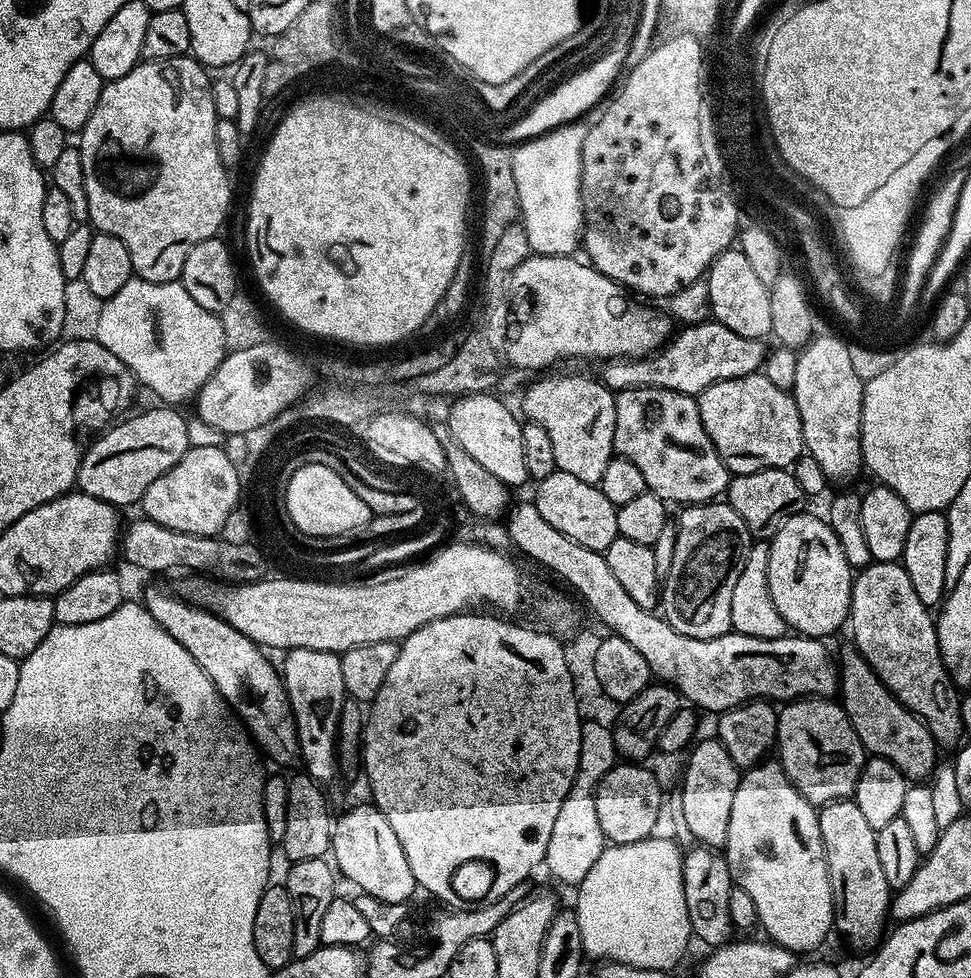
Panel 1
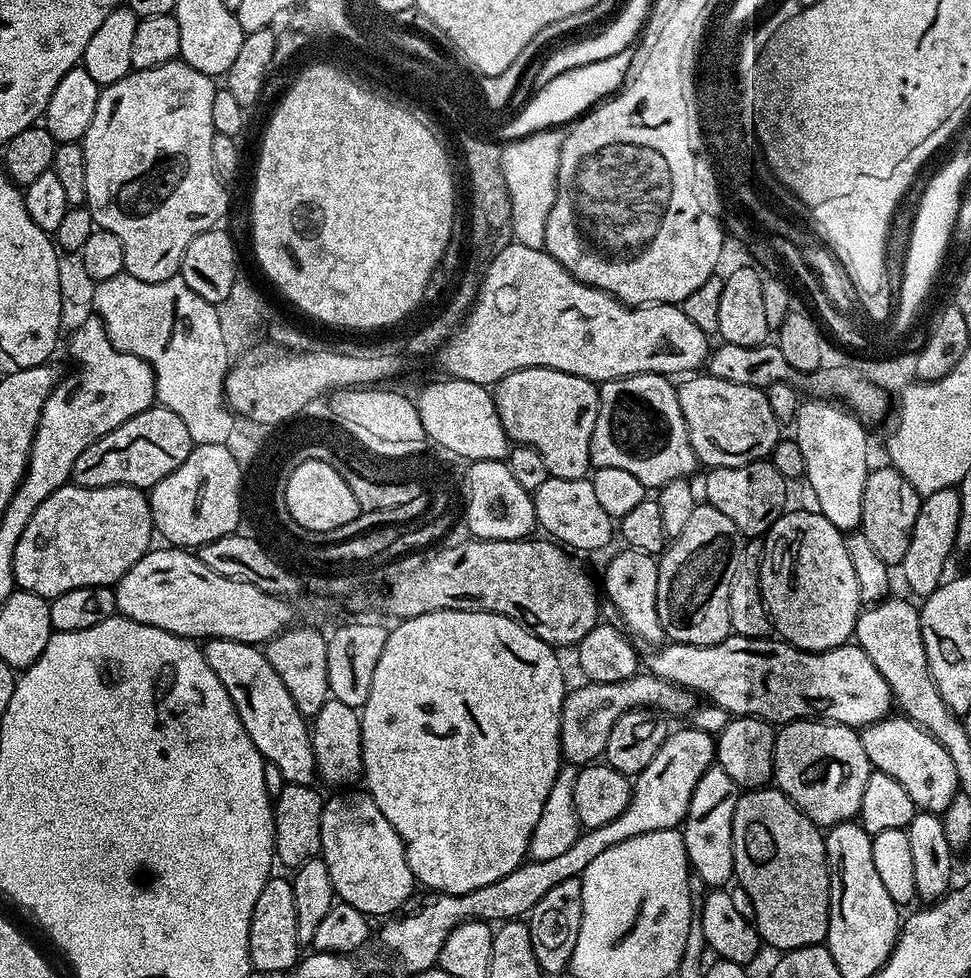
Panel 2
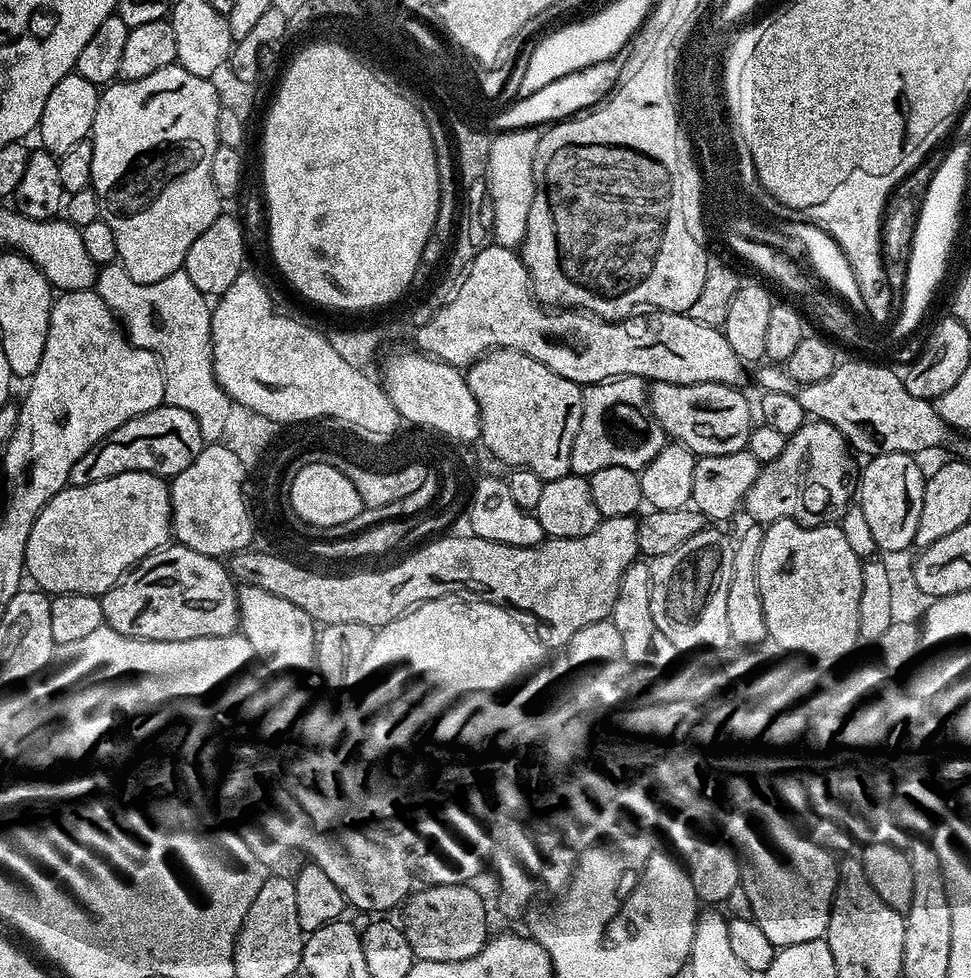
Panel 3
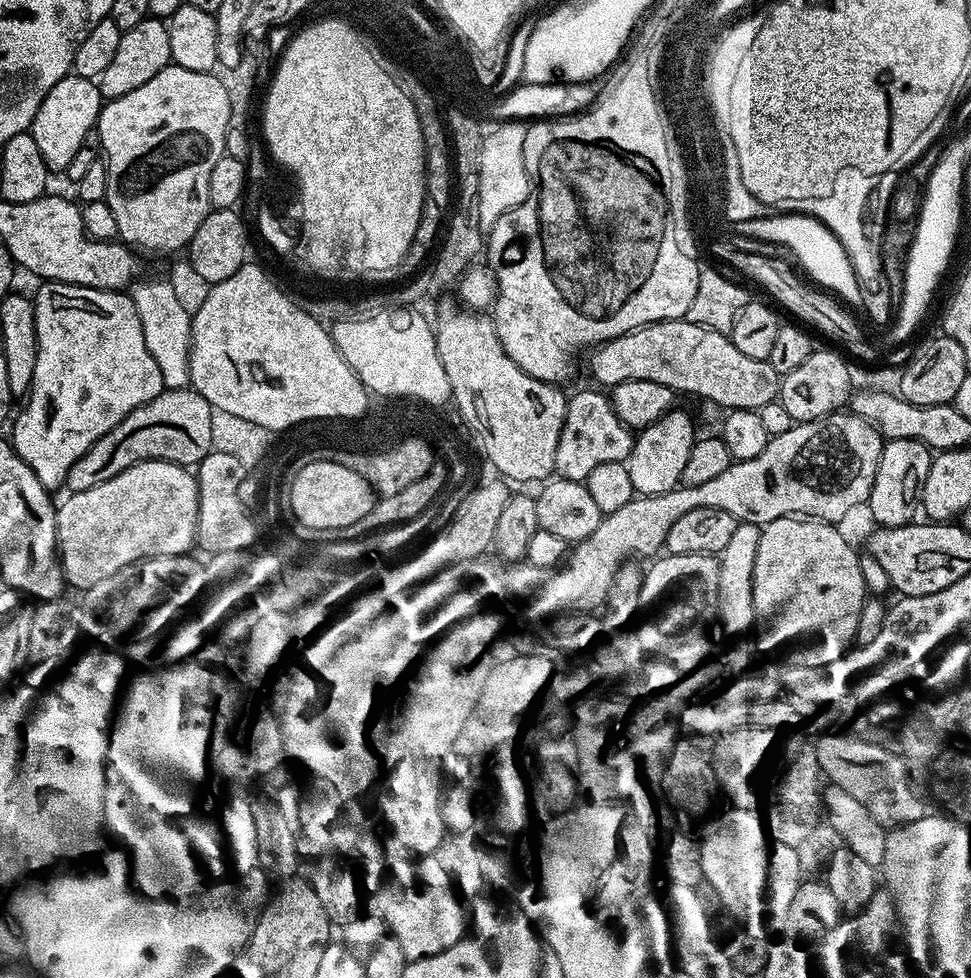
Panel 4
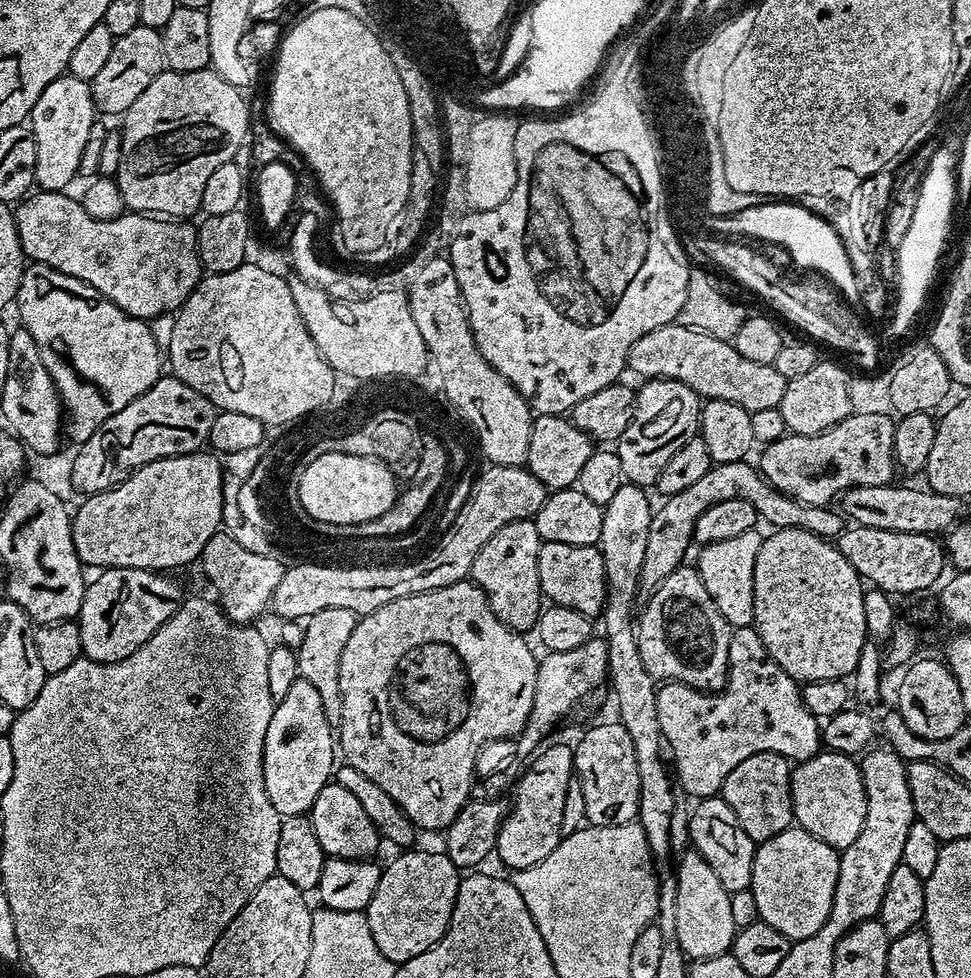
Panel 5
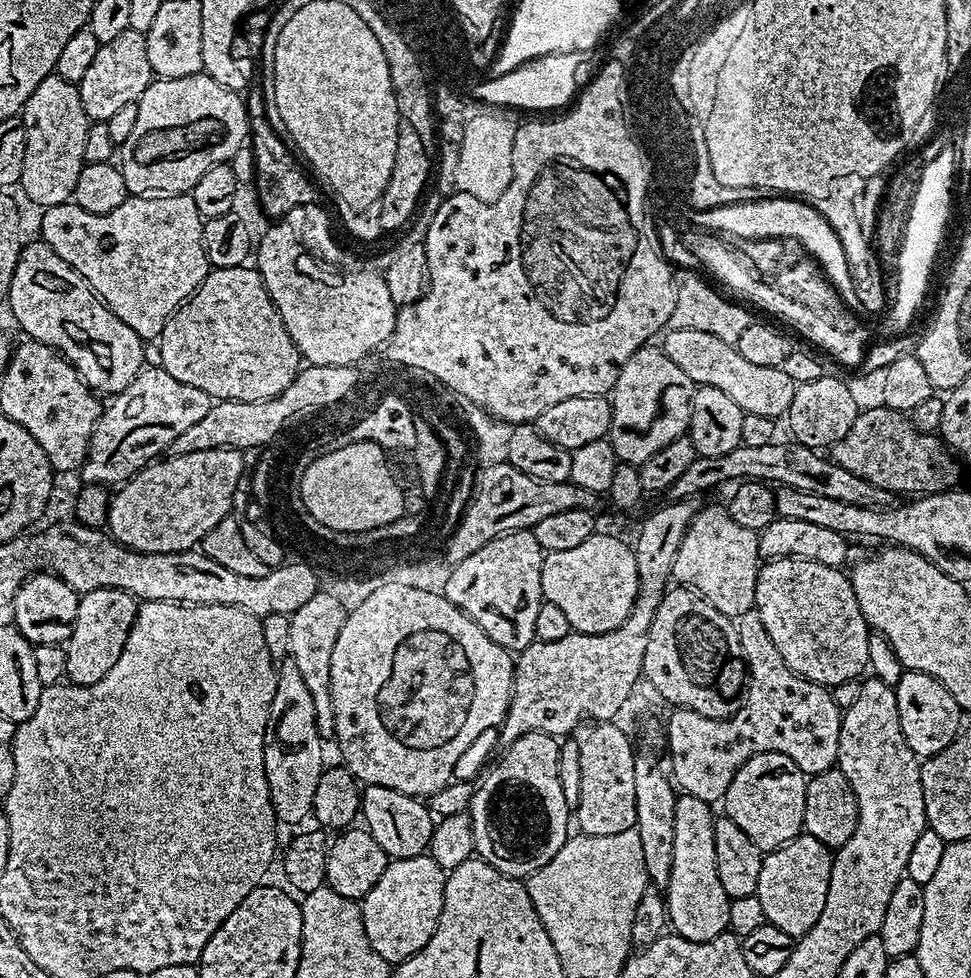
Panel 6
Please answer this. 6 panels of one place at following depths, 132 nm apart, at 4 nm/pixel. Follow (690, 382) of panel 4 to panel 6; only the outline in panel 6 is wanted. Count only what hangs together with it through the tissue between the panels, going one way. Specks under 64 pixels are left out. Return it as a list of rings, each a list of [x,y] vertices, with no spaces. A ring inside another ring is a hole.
[[[672,328],[665,331],[663,336],[662,347],[670,362],[676,363],[693,385],[722,390],[722,394],[738,402],[743,412],[780,418],[787,413],[790,402],[794,402],[794,378],[780,368],[746,362],[734,344],[722,342],[722,338],[714,338],[714,334],[706,334],[702,330]]]

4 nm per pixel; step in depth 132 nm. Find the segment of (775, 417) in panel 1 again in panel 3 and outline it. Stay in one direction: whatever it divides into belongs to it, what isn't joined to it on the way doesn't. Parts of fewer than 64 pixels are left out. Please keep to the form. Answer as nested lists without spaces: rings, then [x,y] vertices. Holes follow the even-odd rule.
[[[657,380],[651,385],[651,387],[649,387],[648,405],[652,408],[652,417],[654,417],[654,419],[662,425],[665,433],[667,433],[667,435],[671,437],[675,443],[685,444],[685,446],[688,447],[697,458],[702,456],[713,456],[714,454],[734,454],[735,452],[742,452],[747,449],[748,439],[750,438],[750,434],[752,433],[754,427],[753,405],[752,408],[748,405],[747,398],[744,397],[740,391],[741,389],[739,387],[731,384],[675,384],[674,382],[662,382],[661,380]]]

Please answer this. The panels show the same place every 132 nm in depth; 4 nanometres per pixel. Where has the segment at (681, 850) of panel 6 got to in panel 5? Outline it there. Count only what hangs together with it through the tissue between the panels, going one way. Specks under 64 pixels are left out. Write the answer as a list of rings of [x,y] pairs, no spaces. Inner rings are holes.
[[[688,850],[680,864],[678,860],[674,875],[678,886],[678,914],[674,918],[674,926],[685,957],[695,962],[725,955],[731,949],[738,931],[726,886],[722,886],[718,874],[710,870],[710,862],[706,862],[706,858],[702,858],[702,854],[695,850]]]

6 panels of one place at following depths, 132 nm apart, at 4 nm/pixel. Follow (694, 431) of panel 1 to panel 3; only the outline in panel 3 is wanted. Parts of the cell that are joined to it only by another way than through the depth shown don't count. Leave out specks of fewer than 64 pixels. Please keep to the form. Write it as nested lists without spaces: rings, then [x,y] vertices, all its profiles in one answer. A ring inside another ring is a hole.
[[[622,376],[584,388],[582,422],[578,422],[578,434],[574,434],[574,446],[570,450],[571,475],[587,478],[594,474],[594,470],[603,470],[606,466],[626,466],[626,470],[639,472],[654,459],[658,450],[664,448],[666,433],[652,417],[652,408],[648,405],[649,387],[649,381],[643,380],[641,376]]]

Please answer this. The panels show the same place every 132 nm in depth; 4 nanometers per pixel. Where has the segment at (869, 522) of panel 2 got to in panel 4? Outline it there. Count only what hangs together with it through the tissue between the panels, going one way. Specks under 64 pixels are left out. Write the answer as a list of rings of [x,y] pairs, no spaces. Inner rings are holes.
[[[898,438],[885,443],[882,458],[878,462],[878,474],[874,474],[874,486],[870,490],[866,505],[867,511],[872,511],[879,527],[901,528],[917,519],[921,511],[922,486],[926,486],[926,474],[930,474],[933,455],[933,449],[910,438]]]

